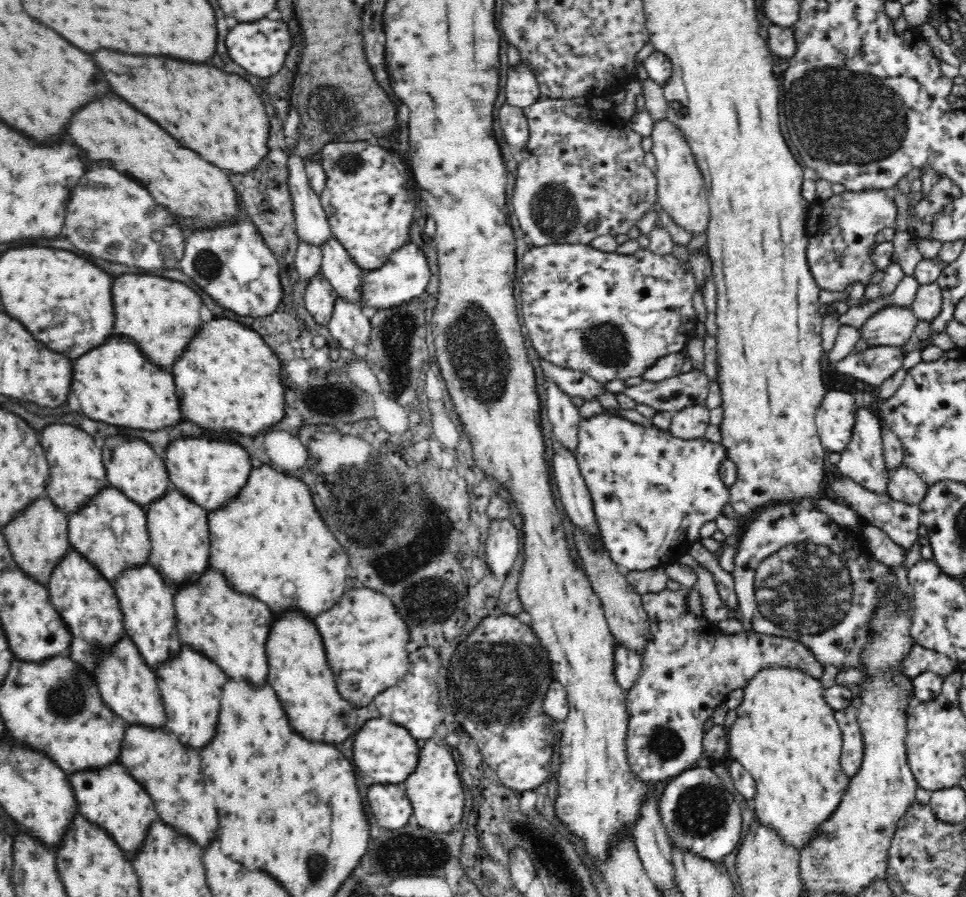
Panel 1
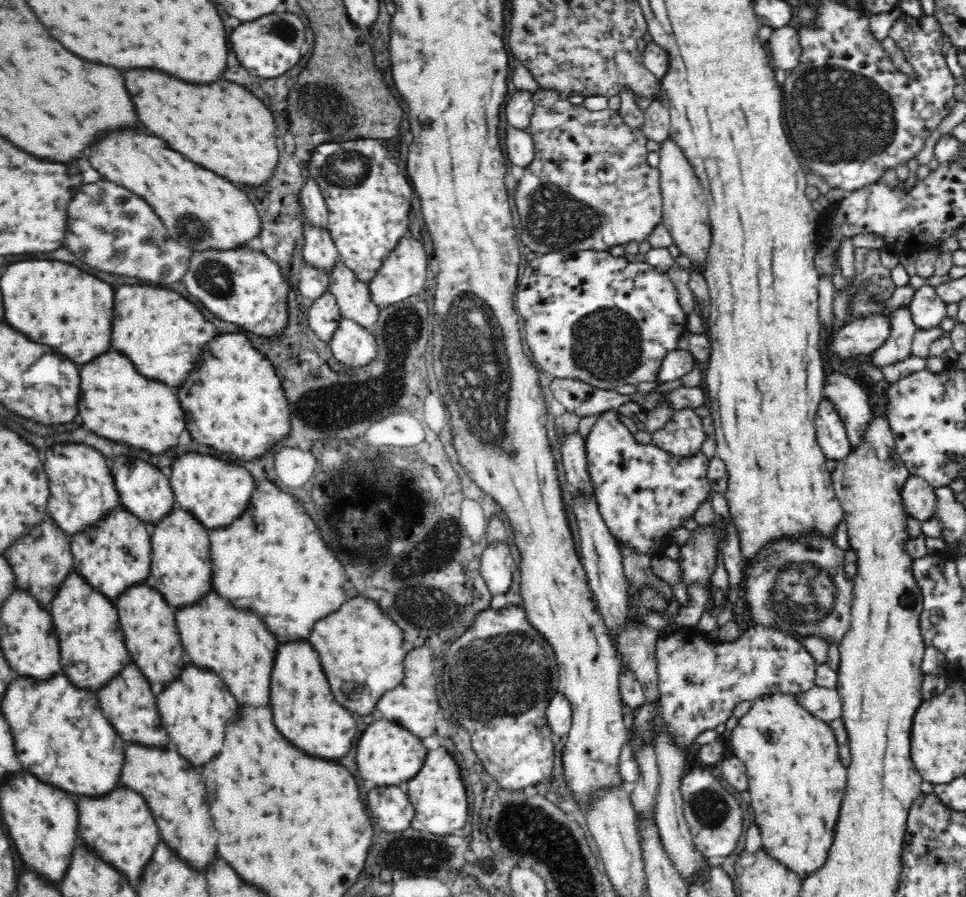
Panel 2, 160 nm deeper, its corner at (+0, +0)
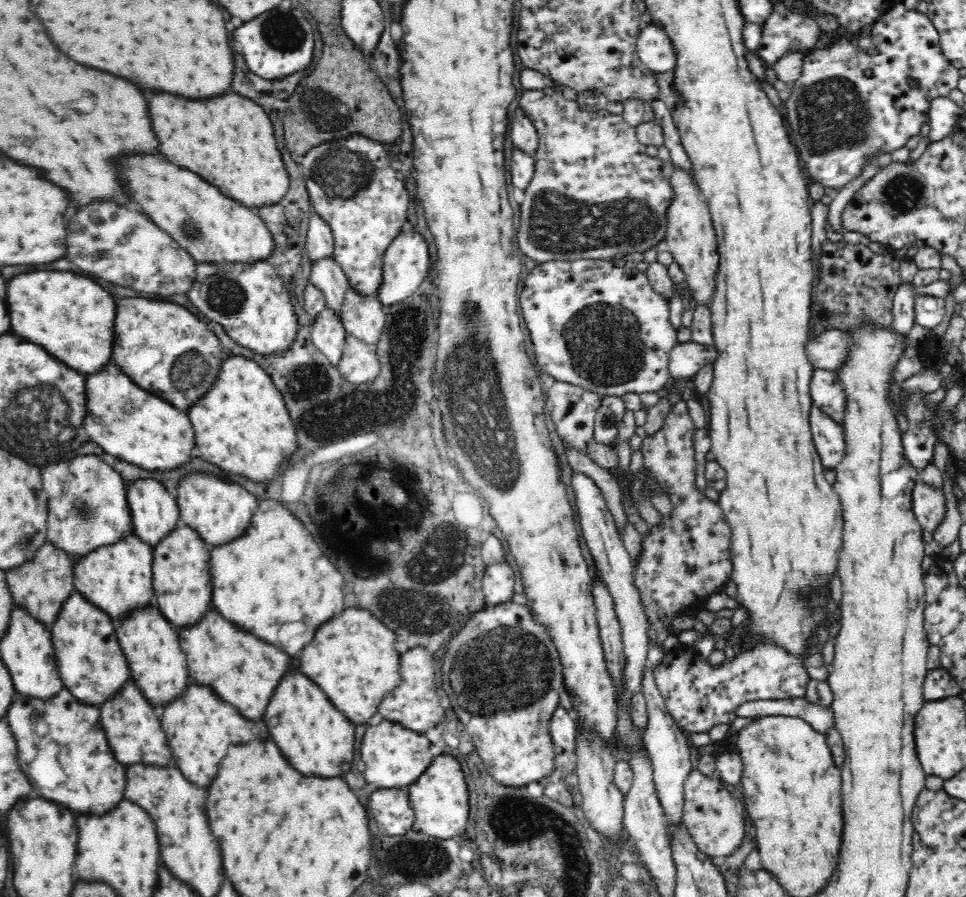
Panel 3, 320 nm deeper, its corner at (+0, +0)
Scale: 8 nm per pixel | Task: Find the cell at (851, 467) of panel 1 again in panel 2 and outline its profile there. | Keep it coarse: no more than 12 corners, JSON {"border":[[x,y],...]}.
{"border":[[840,372],[822,394],[840,415],[854,449],[872,420],[865,387]]}

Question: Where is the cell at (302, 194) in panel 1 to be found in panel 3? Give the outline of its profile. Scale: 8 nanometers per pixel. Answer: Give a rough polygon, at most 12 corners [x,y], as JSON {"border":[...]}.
{"border":[[334,258],[311,265],[310,283],[341,321],[349,284]]}

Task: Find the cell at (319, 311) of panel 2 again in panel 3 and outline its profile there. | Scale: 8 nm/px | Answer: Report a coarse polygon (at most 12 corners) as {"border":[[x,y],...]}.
{"border":[[328,308],[312,325],[313,344],[335,368],[347,336]]}

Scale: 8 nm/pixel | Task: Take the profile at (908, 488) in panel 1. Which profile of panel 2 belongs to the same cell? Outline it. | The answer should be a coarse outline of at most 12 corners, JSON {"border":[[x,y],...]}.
{"border":[[911,475],[901,497],[906,512],[930,521],[938,504],[935,487]]}

